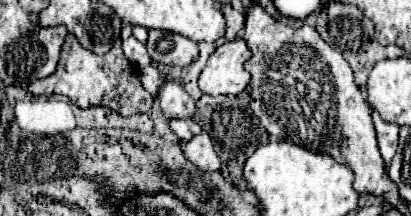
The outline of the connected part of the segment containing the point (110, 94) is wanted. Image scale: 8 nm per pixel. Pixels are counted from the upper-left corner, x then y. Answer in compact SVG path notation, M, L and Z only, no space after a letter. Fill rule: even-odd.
M67 34L63 50L61 50L61 60L55 70L55 74L41 78L29 86L29 94L41 96L41 94L63 94L71 102L75 102L79 108L89 108L89 106L105 106L121 116L133 116L133 114L143 114L151 108L153 96L141 86L139 80L139 70L135 64L131 64L123 52L121 52L121 42L115 42L113 48L103 54L95 56L93 52L85 50L75 36Z

